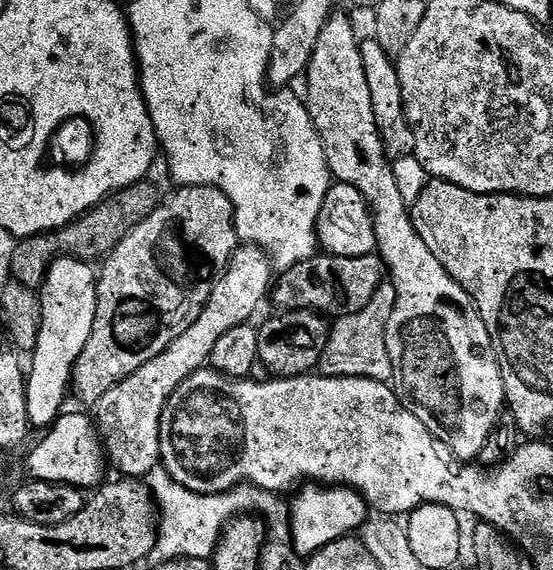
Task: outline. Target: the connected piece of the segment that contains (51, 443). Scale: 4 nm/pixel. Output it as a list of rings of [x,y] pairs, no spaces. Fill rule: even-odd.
[[[76,412],[65,414],[56,418],[49,427],[50,432],[31,452],[26,464],[28,478],[39,482],[77,486],[81,490],[99,487],[105,479],[106,453],[97,423],[91,415],[88,417]]]

